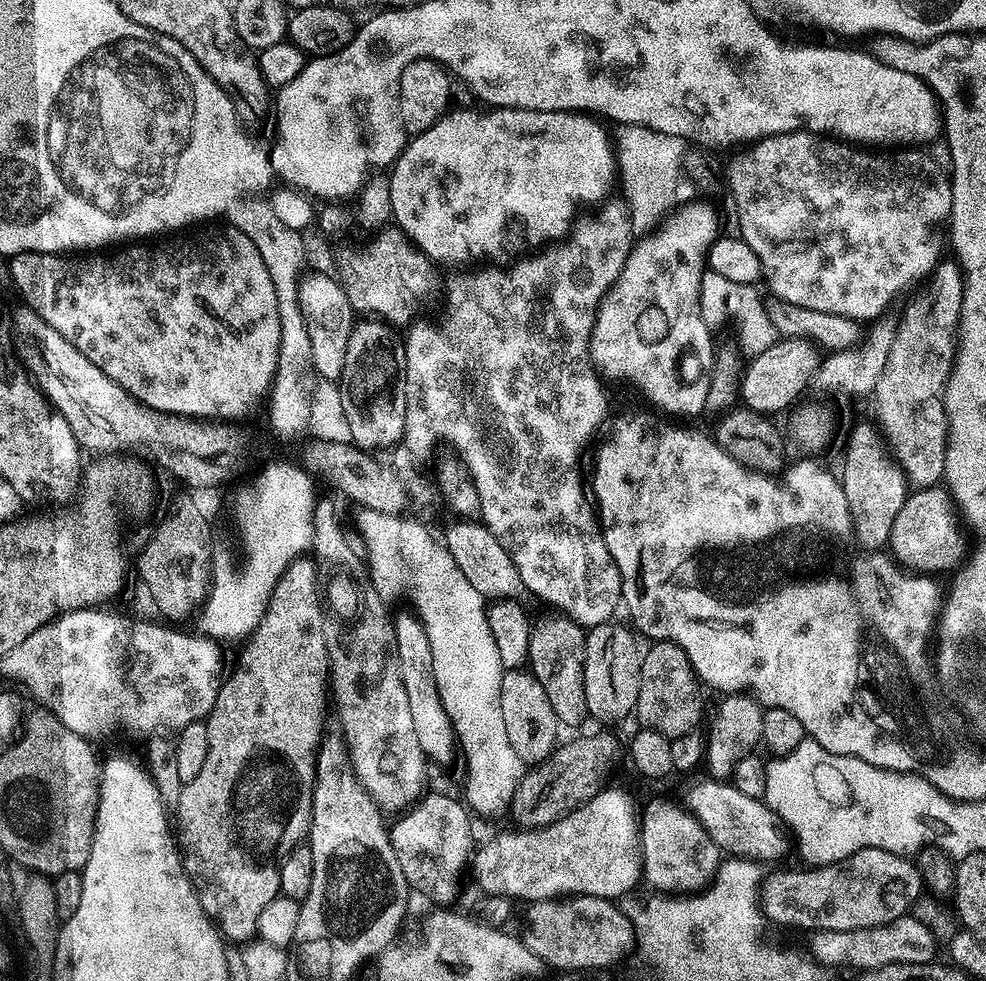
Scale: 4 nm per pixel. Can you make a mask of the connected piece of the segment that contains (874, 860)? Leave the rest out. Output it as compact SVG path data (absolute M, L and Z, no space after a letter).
M860 848L845 860L808 866L805 872L772 872L763 877L758 888L758 903L765 921L785 924L788 928L807 930L856 930L889 924L899 916L909 915L912 904L922 895L922 881L915 863L907 856L899 856L877 848Z

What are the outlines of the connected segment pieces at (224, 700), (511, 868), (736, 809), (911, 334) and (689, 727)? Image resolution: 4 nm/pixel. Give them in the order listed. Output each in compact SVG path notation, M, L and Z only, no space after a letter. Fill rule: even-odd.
M308 558L292 561L288 569L277 580L272 597L269 598L265 616L260 625L247 637L244 649L240 652L240 661L232 673L227 673L221 683L220 693L214 702L212 711L206 717L208 725L208 749L206 762L202 762L202 770L188 784L180 789L180 797L174 802L174 839L180 849L184 861L184 871L188 873L192 886L195 888L204 913L212 917L212 923L220 929L220 935L228 942L247 942L258 933L258 914L274 897L280 895L280 862L284 855L295 844L301 843L312 827L312 791L316 785L316 751L326 735L324 729L324 707L330 704L330 677L328 674L328 651L324 637L324 609L322 607L322 592L316 589L316 564Z
M611 786L605 787L595 796L577 803L571 811L557 820L539 828L500 832L488 840L480 849L475 849L470 860L470 872L476 875L484 894L509 897L513 901L535 902L554 900L570 896L597 896L603 900L619 901L636 883L642 880L640 859L640 821L638 808L624 792Z
M704 778L701 784L689 790L686 807L708 831L721 853L729 857L761 862L780 860L788 852L790 836L780 817L763 800L746 798L746 794L740 793L730 782Z
M941 259L936 267L932 269L927 277L924 289L905 306L904 312L899 313L899 324L897 333L894 335L894 344L890 347L889 357L886 364L882 367L882 372L878 375L874 399L876 398L876 417L875 423L882 433L884 443L890 449L900 469L904 471L904 479L908 481L913 489L930 488L939 485L944 479L944 462L946 460L946 446L948 445L948 415L944 413L944 385L948 383L948 373L952 370L954 363L954 349L958 343L958 329L960 326L960 315L962 314L962 298L964 297L964 273L960 271L960 265L955 259Z
M656 642L651 647L649 652L647 649L643 653L640 662L640 685L634 716L641 720L639 723L643 727L658 730L669 738L697 731L701 727L704 700L700 697L702 684L690 658L686 658L684 651L671 642Z

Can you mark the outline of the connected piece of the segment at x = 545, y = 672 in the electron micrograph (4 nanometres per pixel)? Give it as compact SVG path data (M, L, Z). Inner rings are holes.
M552 614L533 623L530 634L530 654L527 667L538 678L546 699L550 702L558 722L565 729L576 728L589 719L586 706L586 682L584 681L584 655L586 632L568 615Z

